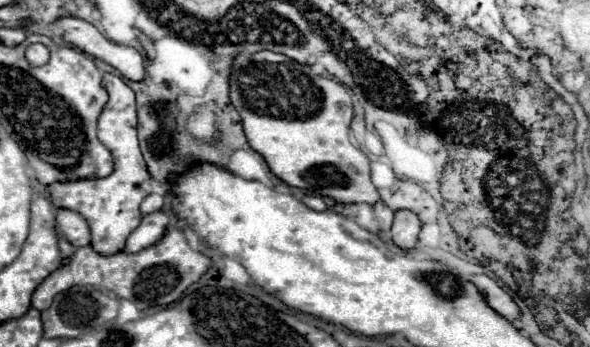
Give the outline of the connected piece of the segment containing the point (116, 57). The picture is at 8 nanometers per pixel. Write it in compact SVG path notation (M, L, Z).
M67 16L67 18L57 20L57 24L65 30L63 38L67 42L71 42L73 46L77 46L81 52L111 64L127 80L143 82L145 58L139 50L135 50L133 46L123 46L123 44L111 42L93 24L81 20L81 18Z

